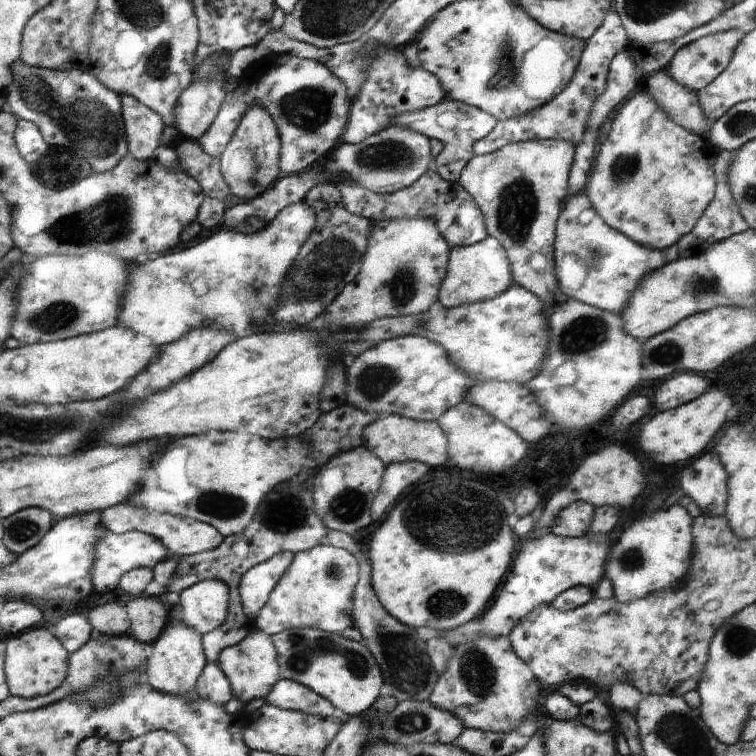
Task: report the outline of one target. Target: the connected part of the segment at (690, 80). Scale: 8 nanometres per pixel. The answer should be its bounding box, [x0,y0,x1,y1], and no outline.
[666,29,745,92]

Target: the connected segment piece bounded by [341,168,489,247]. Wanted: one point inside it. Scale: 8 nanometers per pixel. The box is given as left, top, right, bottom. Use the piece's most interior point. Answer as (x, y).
(458, 217)

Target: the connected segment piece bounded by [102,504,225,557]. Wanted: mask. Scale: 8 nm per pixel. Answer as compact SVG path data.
M120 504L106 511L103 514L103 524L117 534L131 531L143 531L156 537L172 555L180 557L196 555L215 550L224 541L222 534L212 525L202 523L189 517L173 516L169 513L154 513L143 507L134 507L132 504Z

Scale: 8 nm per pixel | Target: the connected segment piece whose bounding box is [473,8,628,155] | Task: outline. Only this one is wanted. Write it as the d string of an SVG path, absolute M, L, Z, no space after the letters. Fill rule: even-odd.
M610 8L601 27L586 40L580 67L565 91L520 119L497 120L495 128L485 138L474 142L474 155L486 155L511 143L545 139L565 139L572 141L577 146L585 133L585 125L588 123L593 104L597 101L597 97L605 91L609 65L626 48L628 38L626 38L625 28L620 20L616 10Z

